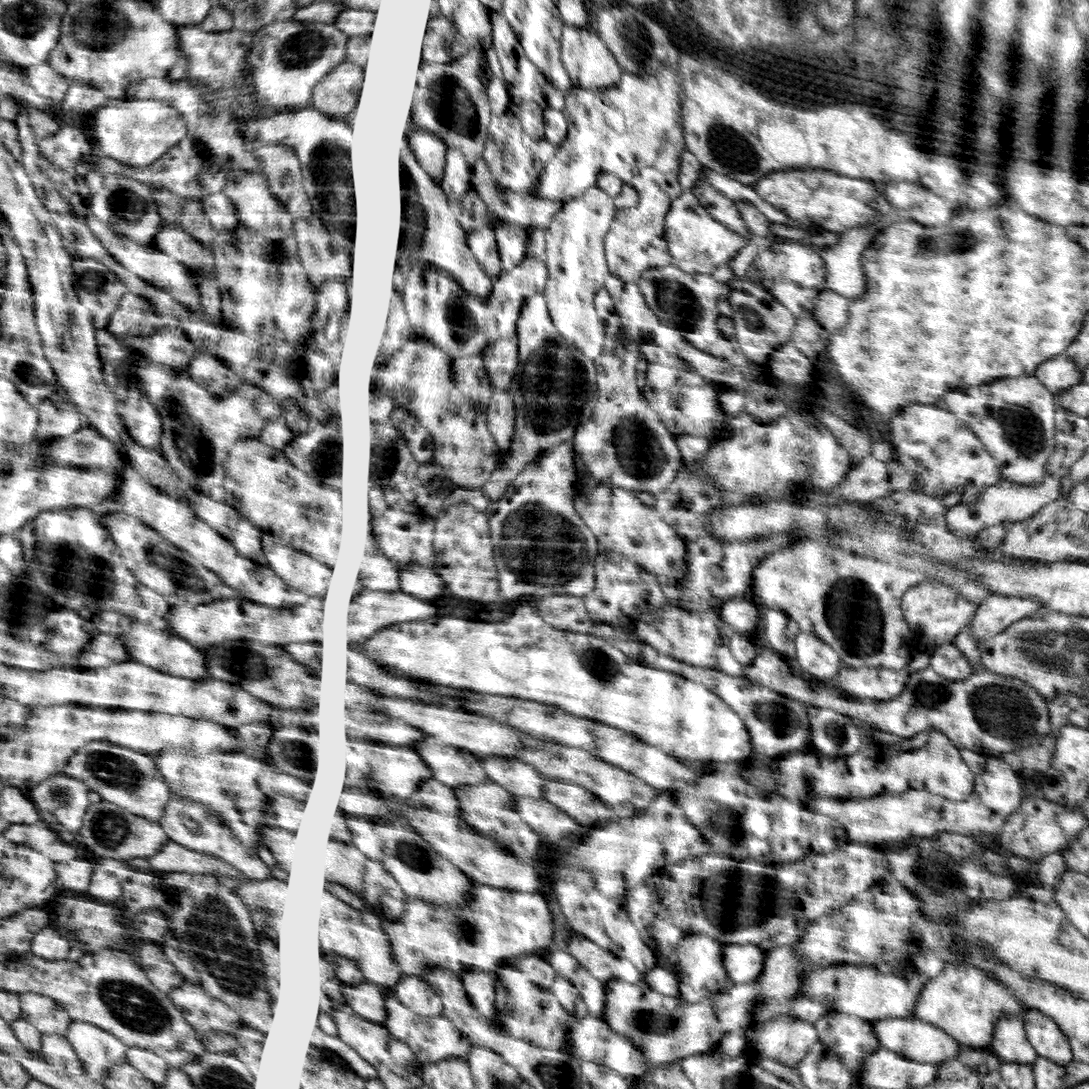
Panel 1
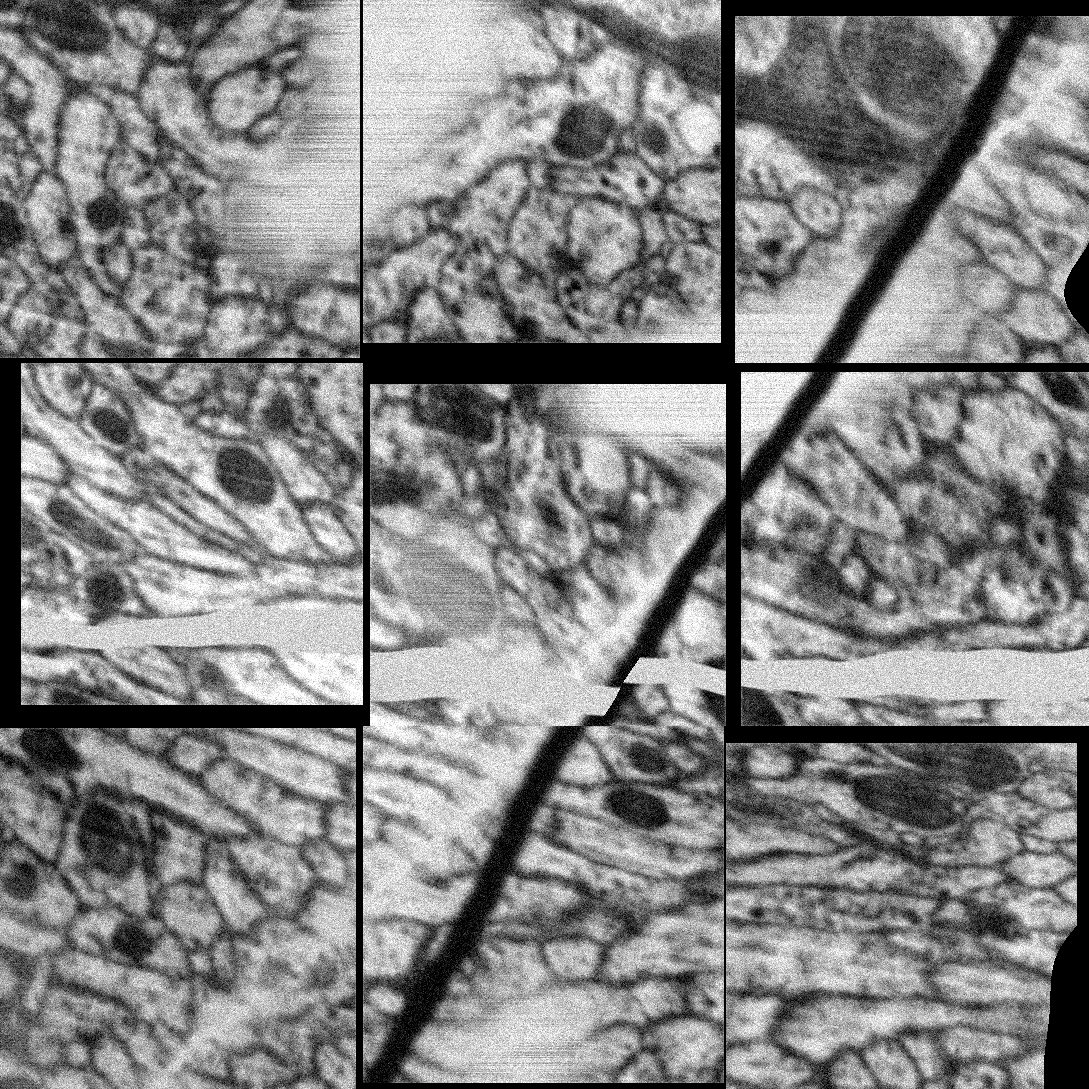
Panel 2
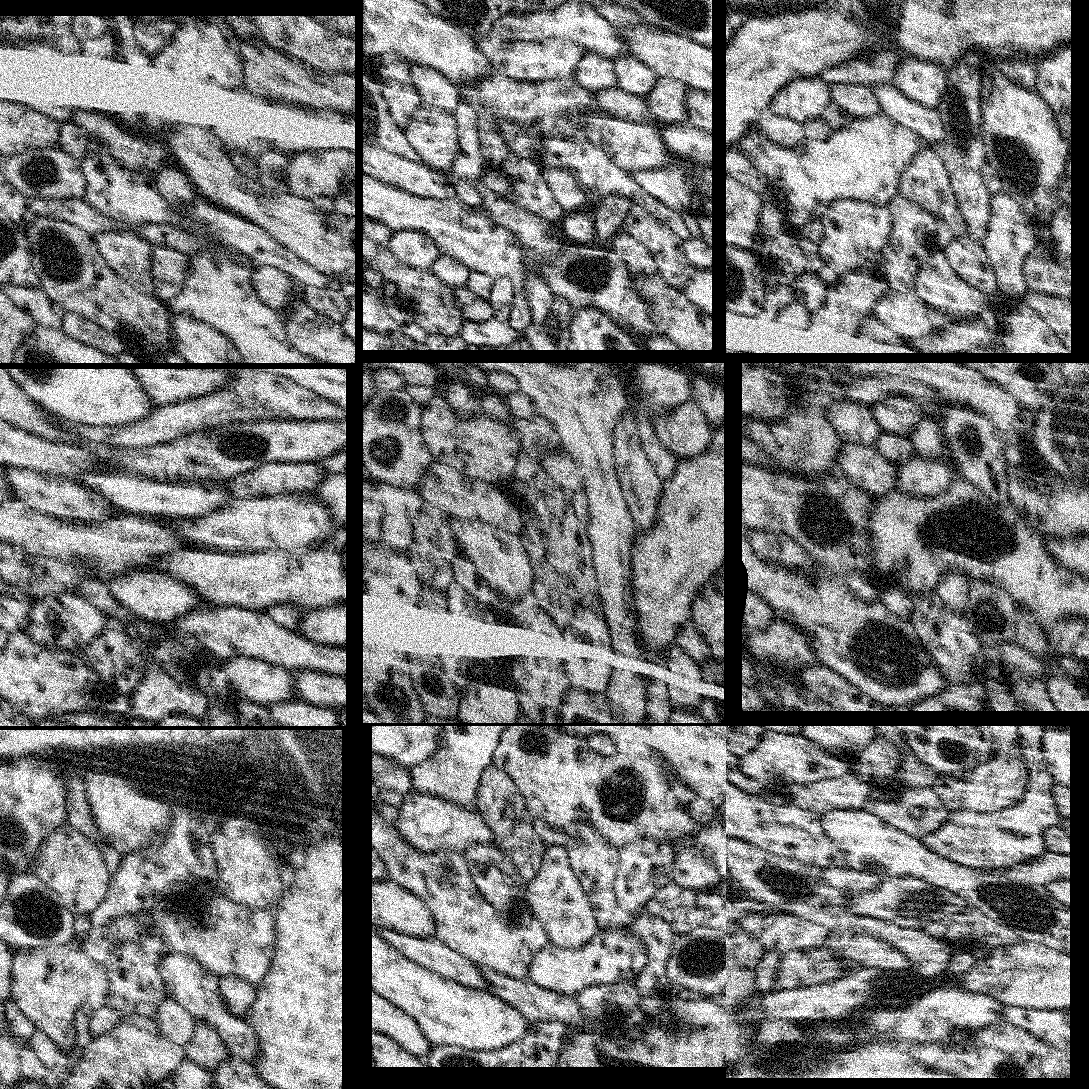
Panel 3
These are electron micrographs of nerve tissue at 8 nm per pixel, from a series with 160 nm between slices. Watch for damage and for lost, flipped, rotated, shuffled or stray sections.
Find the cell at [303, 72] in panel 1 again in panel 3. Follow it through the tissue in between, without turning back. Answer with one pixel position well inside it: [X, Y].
[807, 99]

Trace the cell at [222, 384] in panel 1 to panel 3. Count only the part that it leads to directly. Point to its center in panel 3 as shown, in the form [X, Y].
[387, 775]

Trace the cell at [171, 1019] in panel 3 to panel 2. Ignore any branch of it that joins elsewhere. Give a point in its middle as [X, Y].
[695, 267]

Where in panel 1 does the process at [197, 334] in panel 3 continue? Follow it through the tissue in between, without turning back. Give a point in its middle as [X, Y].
[823, 662]

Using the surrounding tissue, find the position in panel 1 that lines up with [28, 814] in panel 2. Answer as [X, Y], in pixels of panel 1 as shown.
[120, 779]

